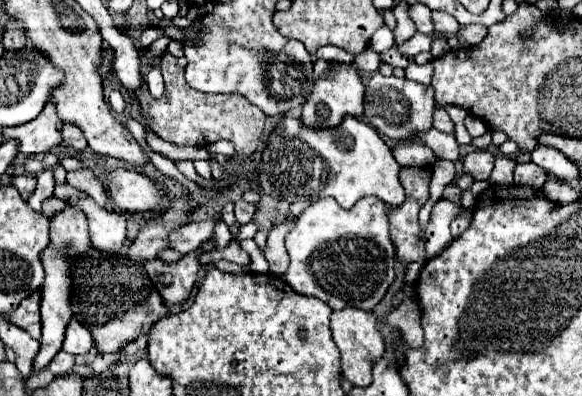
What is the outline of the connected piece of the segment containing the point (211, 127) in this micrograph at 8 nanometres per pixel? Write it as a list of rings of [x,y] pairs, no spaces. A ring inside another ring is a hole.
[[[169,53],[161,57],[161,71],[163,71],[165,91],[167,91],[161,99],[151,97],[147,87],[141,87],[139,91],[135,91],[135,101],[141,107],[141,117],[147,121],[153,133],[157,133],[161,139],[169,143],[193,145],[193,147],[203,147],[219,139],[227,139],[235,145],[237,157],[251,157],[257,151],[263,125],[267,119],[259,107],[249,103],[239,93],[209,95],[209,93],[191,89],[185,77],[181,77],[181,71],[185,69],[179,67],[177,59]]]

